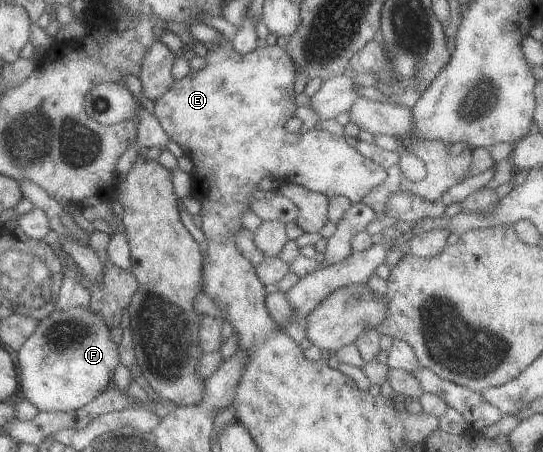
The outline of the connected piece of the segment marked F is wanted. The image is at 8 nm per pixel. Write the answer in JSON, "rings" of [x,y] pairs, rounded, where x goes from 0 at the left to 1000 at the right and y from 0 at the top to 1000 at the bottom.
{"rings":[[[129,679],[118,686],[99,684],[90,699],[83,699],[72,708],[66,730],[41,759],[41,765],[29,777],[29,810],[33,810],[33,858],[48,883],[68,909],[131,909],[140,907],[145,898],[158,894],[175,876],[180,876],[204,845],[204,827],[208,814],[219,803],[217,765],[203,752],[203,723],[197,721],[193,708],[184,704],[182,695],[169,692],[162,681]]]}

